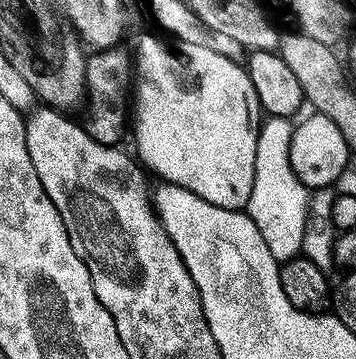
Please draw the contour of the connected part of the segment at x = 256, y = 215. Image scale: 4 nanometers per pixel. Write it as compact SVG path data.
M268 117L259 126L255 145L254 186L245 212L262 232L277 263L301 254L306 222L309 219L310 191L305 188L290 167L290 139L295 126L287 117Z

